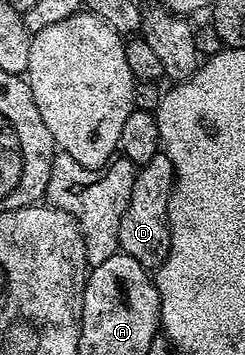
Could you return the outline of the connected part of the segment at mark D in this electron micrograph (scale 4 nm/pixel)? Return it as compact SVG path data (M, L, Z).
M165 153L155 155L153 161L142 164L135 172L133 193L119 226L119 251L136 259L142 267L156 269L167 259L171 248L167 210L174 187L175 166Z

